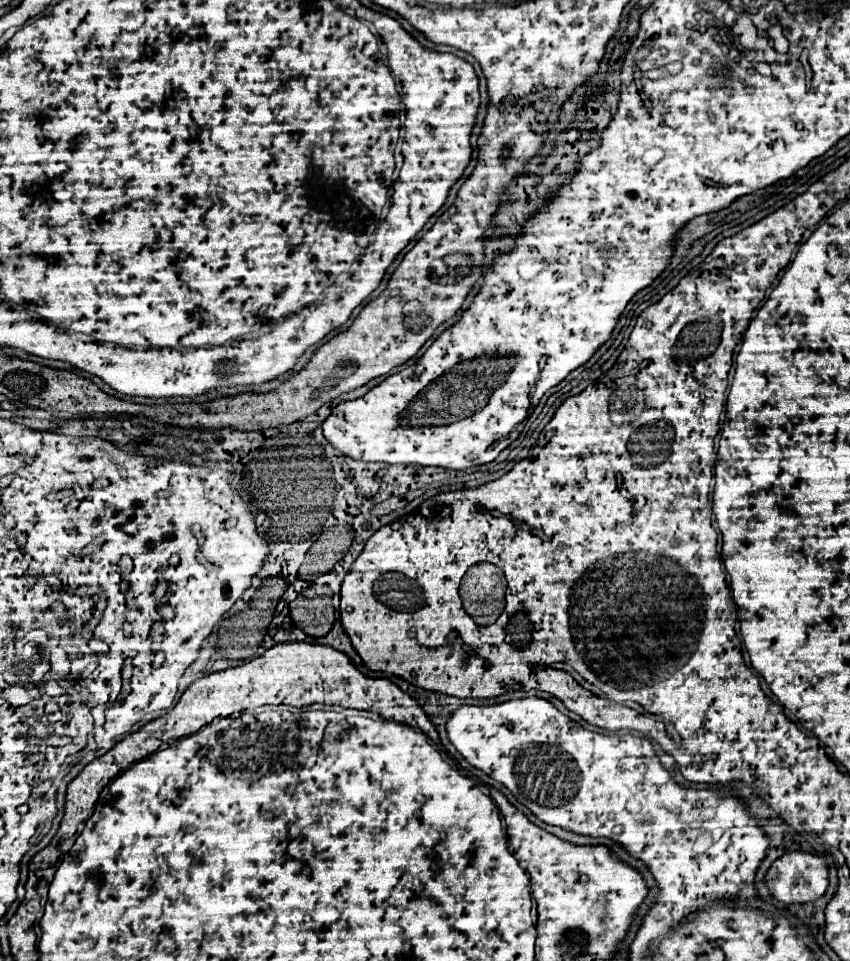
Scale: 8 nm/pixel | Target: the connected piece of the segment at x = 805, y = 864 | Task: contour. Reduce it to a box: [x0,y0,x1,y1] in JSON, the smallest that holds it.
[765,851,829,905]

